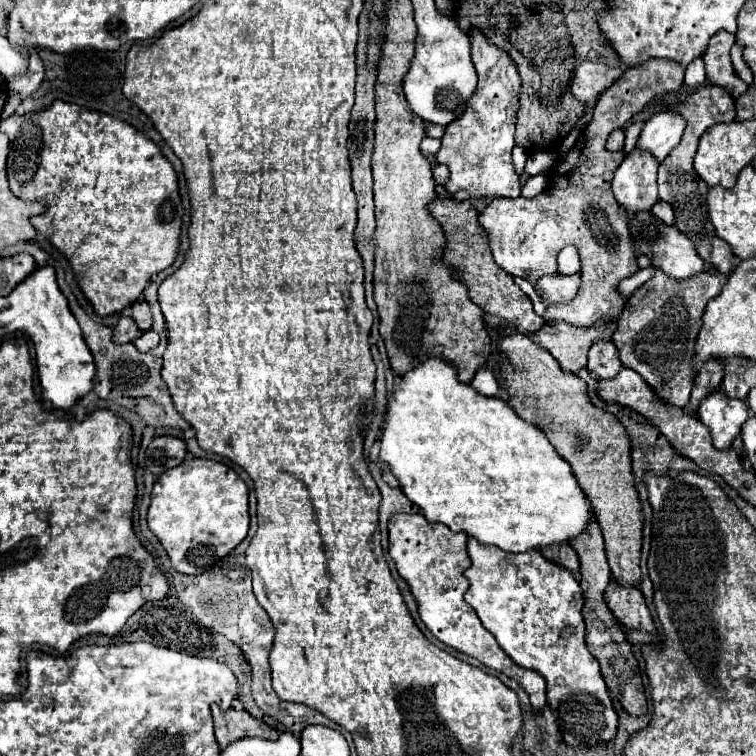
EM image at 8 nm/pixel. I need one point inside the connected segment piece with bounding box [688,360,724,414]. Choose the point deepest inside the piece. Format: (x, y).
(709, 378)

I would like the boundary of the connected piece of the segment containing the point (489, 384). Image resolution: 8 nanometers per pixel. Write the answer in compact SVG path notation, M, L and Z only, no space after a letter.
M480 368L474 376L474 380L470 382L470 386L474 386L474 390L482 396L498 396L498 392L500 392L498 380L492 376L490 368Z

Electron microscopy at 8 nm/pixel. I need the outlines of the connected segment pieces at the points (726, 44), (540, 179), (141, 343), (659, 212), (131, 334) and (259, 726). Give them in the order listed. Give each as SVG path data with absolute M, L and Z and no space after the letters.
M724 30L716 32L710 38L708 50L702 56L702 60L706 66L706 78L736 98L748 90L748 84L736 76L732 62L730 62L730 48L732 48L734 40L736 40L736 36L730 32L724 32Z
M536 174L536 176L530 176L528 182L522 186L522 196L524 198L534 198L538 196L546 186L546 176L544 174Z
M146 330L136 342L134 346L140 350L140 352L148 352L150 348L154 348L158 344L158 334L154 330Z
M658 200L658 202L652 206L652 214L658 216L658 218L660 218L662 222L666 222L666 224L674 224L674 210L672 210L672 206L670 206L668 202Z
M120 316L116 328L114 328L114 334L112 334L112 340L114 344L124 344L124 342L134 342L142 332L138 330L138 326L134 324L134 320L130 316Z
M212 704L212 716L216 726L216 740L220 748L246 738L246 736L266 736L266 740L278 740L278 732L266 722L250 716L246 710L222 710L218 704Z

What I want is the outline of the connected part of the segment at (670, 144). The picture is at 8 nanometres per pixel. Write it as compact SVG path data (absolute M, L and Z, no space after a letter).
M658 112L644 124L636 148L650 152L658 162L662 162L668 156L668 152L680 142L684 126L686 124L678 114Z

